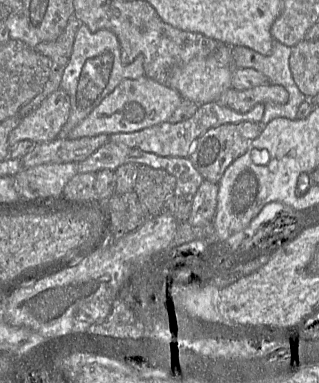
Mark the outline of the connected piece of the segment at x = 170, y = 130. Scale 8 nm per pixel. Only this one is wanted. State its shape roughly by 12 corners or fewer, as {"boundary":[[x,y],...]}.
{"boundary":[[216,102],[187,120],[109,135],[163,157],[188,157],[207,130],[227,123],[261,123],[264,104],[245,113]]}

